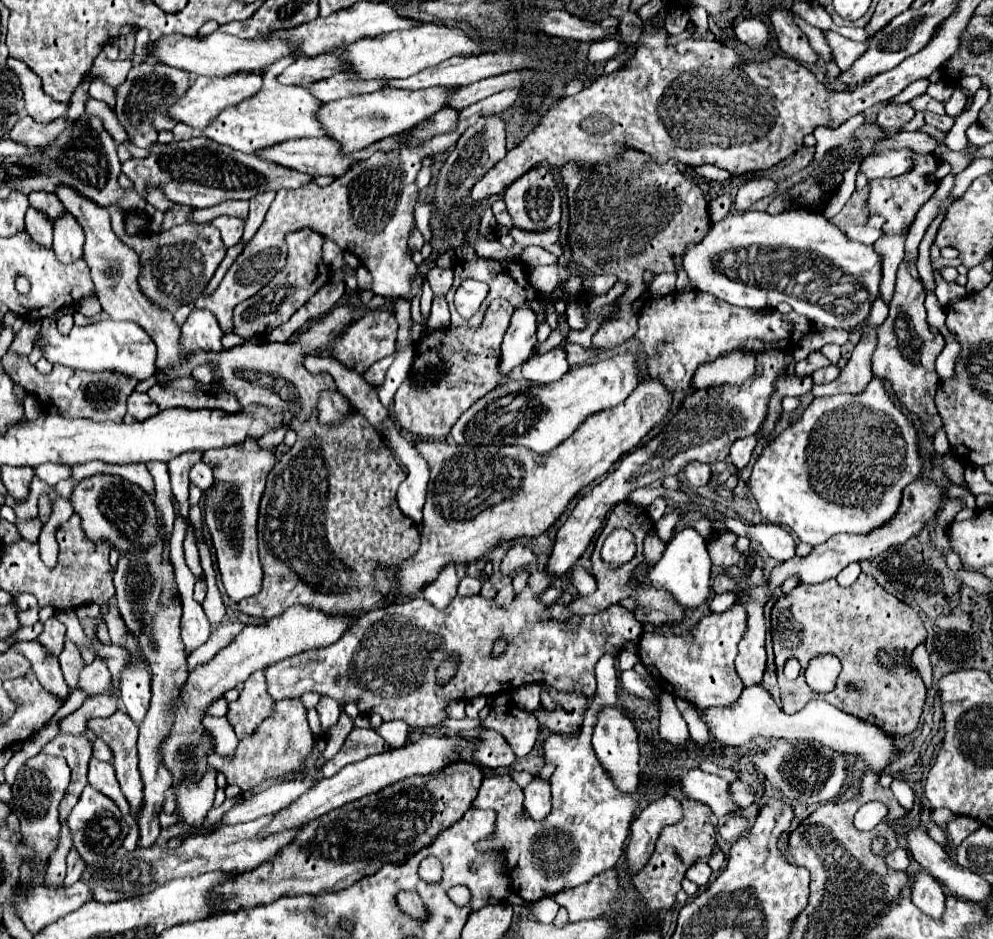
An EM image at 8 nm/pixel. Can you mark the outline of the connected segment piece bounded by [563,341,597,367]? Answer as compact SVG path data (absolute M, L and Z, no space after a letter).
M563 341L563 345L565 345L567 361L569 361L571 367L575 367L575 365L583 365L583 363L587 363L591 357L597 355L595 349L583 349L581 345L571 345L571 343L565 343L565 341Z

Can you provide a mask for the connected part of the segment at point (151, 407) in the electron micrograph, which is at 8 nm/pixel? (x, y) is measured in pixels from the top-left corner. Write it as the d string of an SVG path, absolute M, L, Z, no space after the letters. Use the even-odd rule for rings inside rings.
M133 391L131 397L127 399L127 413L133 415L137 421L143 421L143 419L159 413L159 407L151 401L151 397L147 393Z

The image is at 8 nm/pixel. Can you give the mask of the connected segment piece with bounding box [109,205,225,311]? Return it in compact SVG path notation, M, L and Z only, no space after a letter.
M109 205L109 213L117 237L121 237L141 259L143 273L139 275L139 287L143 287L143 293L147 293L155 305L169 311L175 311L181 305L193 307L195 299L205 293L217 265L225 257L225 245L219 231L213 225L177 225L159 235L127 237L121 221L123 209L119 209L119 205Z

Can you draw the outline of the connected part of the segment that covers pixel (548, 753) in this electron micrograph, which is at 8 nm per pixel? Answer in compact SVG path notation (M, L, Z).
M605 653L597 661L595 679L599 693L585 715L579 735L549 733L543 741L545 763L555 765L555 771L551 775L553 809L547 819L535 823L533 819L523 815L523 789L508 775L487 777L479 789L479 795L473 801L473 807L495 809L499 815L493 837L479 843L479 849L489 851L493 847L499 847L505 851L511 889L525 901L539 901L543 897L551 897L561 889L573 889L587 883L591 877L613 869L623 855L635 811L639 809L645 795L651 793L651 789L657 785L651 775L641 773L637 789L633 793L623 793L615 787L611 777L607 777L603 765L599 765L599 759L595 757L591 745L591 731L597 711L607 705L617 705L615 693L619 679L615 669L615 657L611 657L611 653Z

